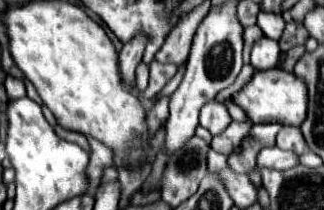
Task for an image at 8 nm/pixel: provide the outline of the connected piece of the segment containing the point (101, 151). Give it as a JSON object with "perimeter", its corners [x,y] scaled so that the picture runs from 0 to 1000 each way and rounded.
{"perimeter":[[[269,657],[275,676],[275,790],[269,790],[269,857],[275,857],[275,914],[293,914],[312,876],[324,800],[361,800],[349,714],[324,686],[312,686],[293,657]]]}

